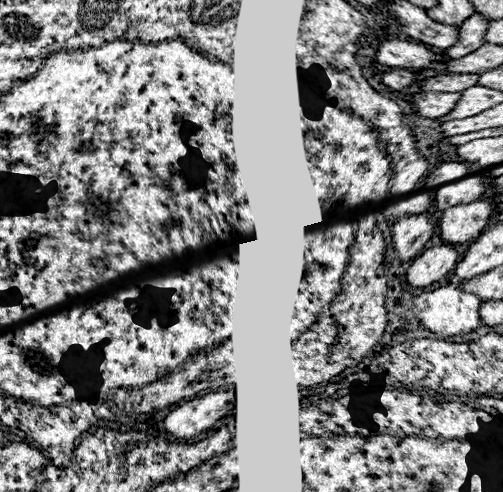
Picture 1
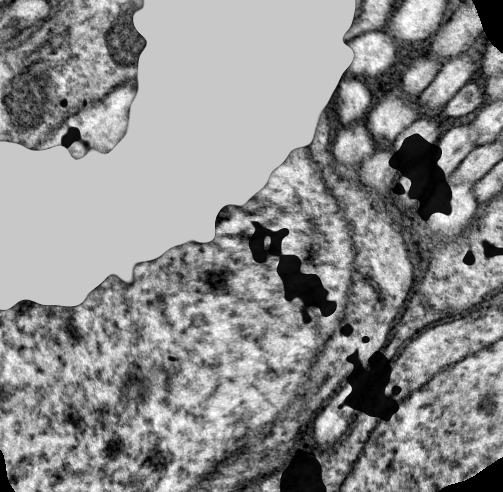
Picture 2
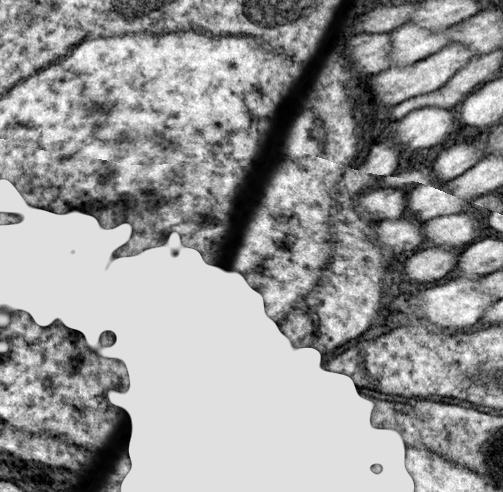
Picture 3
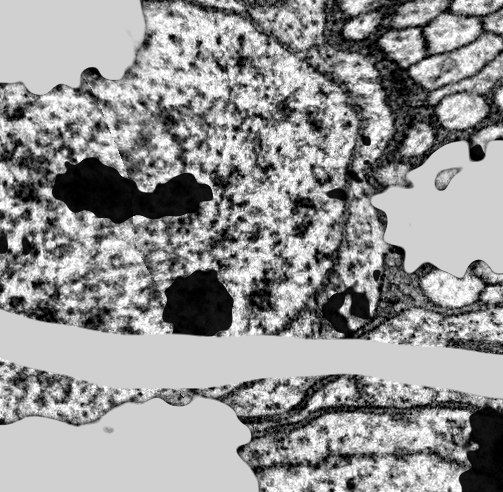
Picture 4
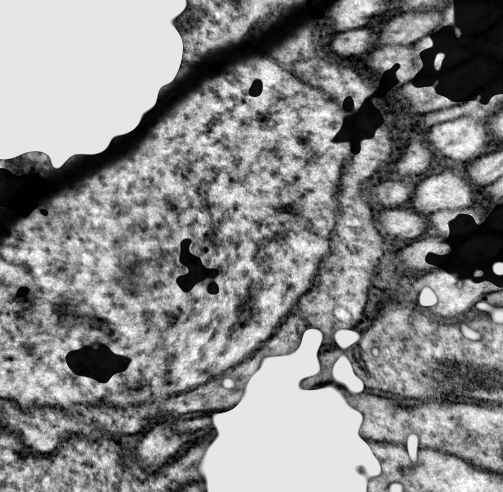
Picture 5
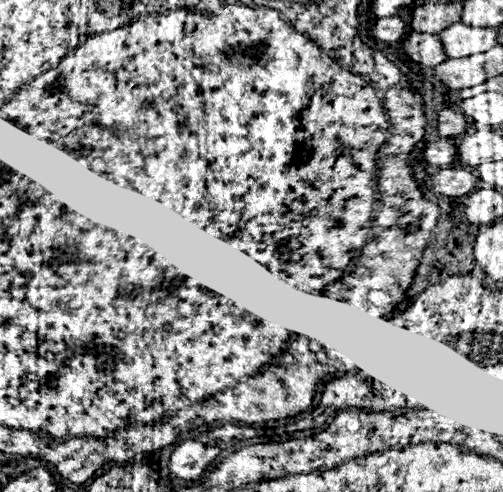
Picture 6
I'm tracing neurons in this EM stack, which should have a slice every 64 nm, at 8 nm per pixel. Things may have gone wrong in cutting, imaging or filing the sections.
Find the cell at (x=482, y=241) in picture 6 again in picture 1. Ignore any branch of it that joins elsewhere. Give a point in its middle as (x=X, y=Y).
(x=449, y=311)

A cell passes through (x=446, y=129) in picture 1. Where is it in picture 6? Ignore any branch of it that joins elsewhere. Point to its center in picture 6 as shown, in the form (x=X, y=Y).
(x=461, y=74)

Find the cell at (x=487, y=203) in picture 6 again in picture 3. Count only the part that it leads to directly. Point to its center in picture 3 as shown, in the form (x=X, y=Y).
(x=433, y=264)

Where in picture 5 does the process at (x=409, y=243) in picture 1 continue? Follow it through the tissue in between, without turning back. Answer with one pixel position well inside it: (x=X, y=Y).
(x=399, y=223)

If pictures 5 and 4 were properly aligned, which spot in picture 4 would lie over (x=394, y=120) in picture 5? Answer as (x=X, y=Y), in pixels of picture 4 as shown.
(x=405, y=97)

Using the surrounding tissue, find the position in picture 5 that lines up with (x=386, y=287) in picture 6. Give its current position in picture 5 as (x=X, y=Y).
(x=347, y=303)

